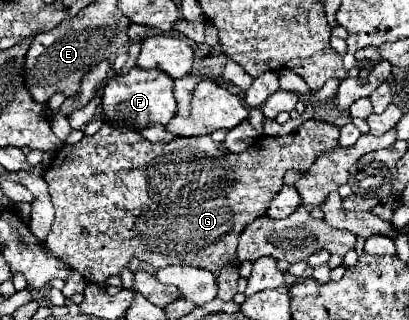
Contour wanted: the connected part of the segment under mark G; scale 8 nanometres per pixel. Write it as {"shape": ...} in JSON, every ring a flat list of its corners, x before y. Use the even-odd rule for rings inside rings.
{"shape":[[307,120,289,136,261,136,257,146,249,146,241,154,231,154,221,142,213,142,209,136,179,136,169,144,151,144,136,130,119,130,104,124,97,134,57,150,51,166,43,174,55,206,55,220,45,244,89,284,101,288,109,276,119,276,133,258,145,260,153,268,189,264,219,274,225,266,235,264,239,234,251,220,267,214,271,200,283,186,285,172,307,170,323,152,337,148,337,140,337,126]]}

